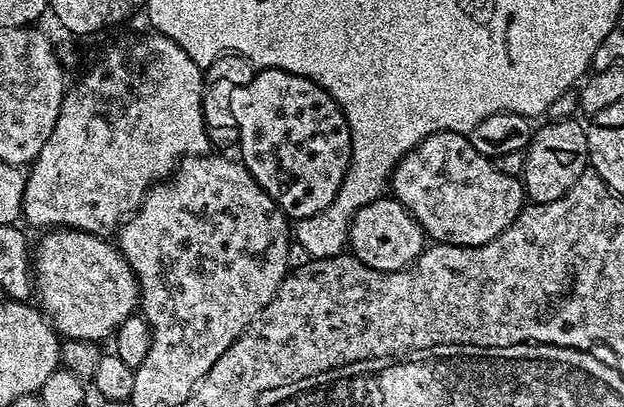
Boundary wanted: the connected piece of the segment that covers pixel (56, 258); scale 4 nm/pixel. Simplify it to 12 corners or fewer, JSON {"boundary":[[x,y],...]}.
{"boundary":[[51,228],[33,246],[38,309],[102,343],[139,305],[106,237]]}

